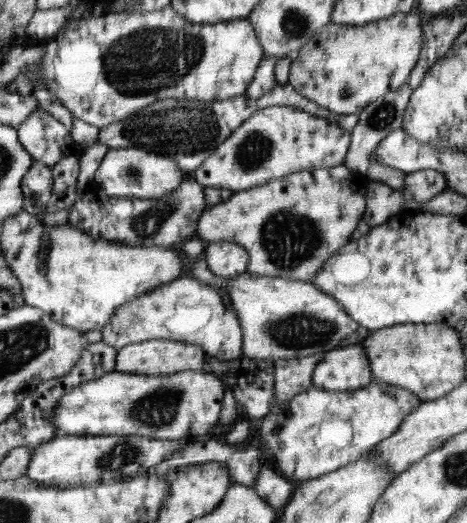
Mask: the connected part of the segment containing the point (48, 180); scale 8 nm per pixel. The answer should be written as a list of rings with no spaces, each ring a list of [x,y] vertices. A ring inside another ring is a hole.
[[[35,161],[22,178],[22,190],[26,194],[26,212],[41,215],[49,202],[53,186],[51,167]]]

